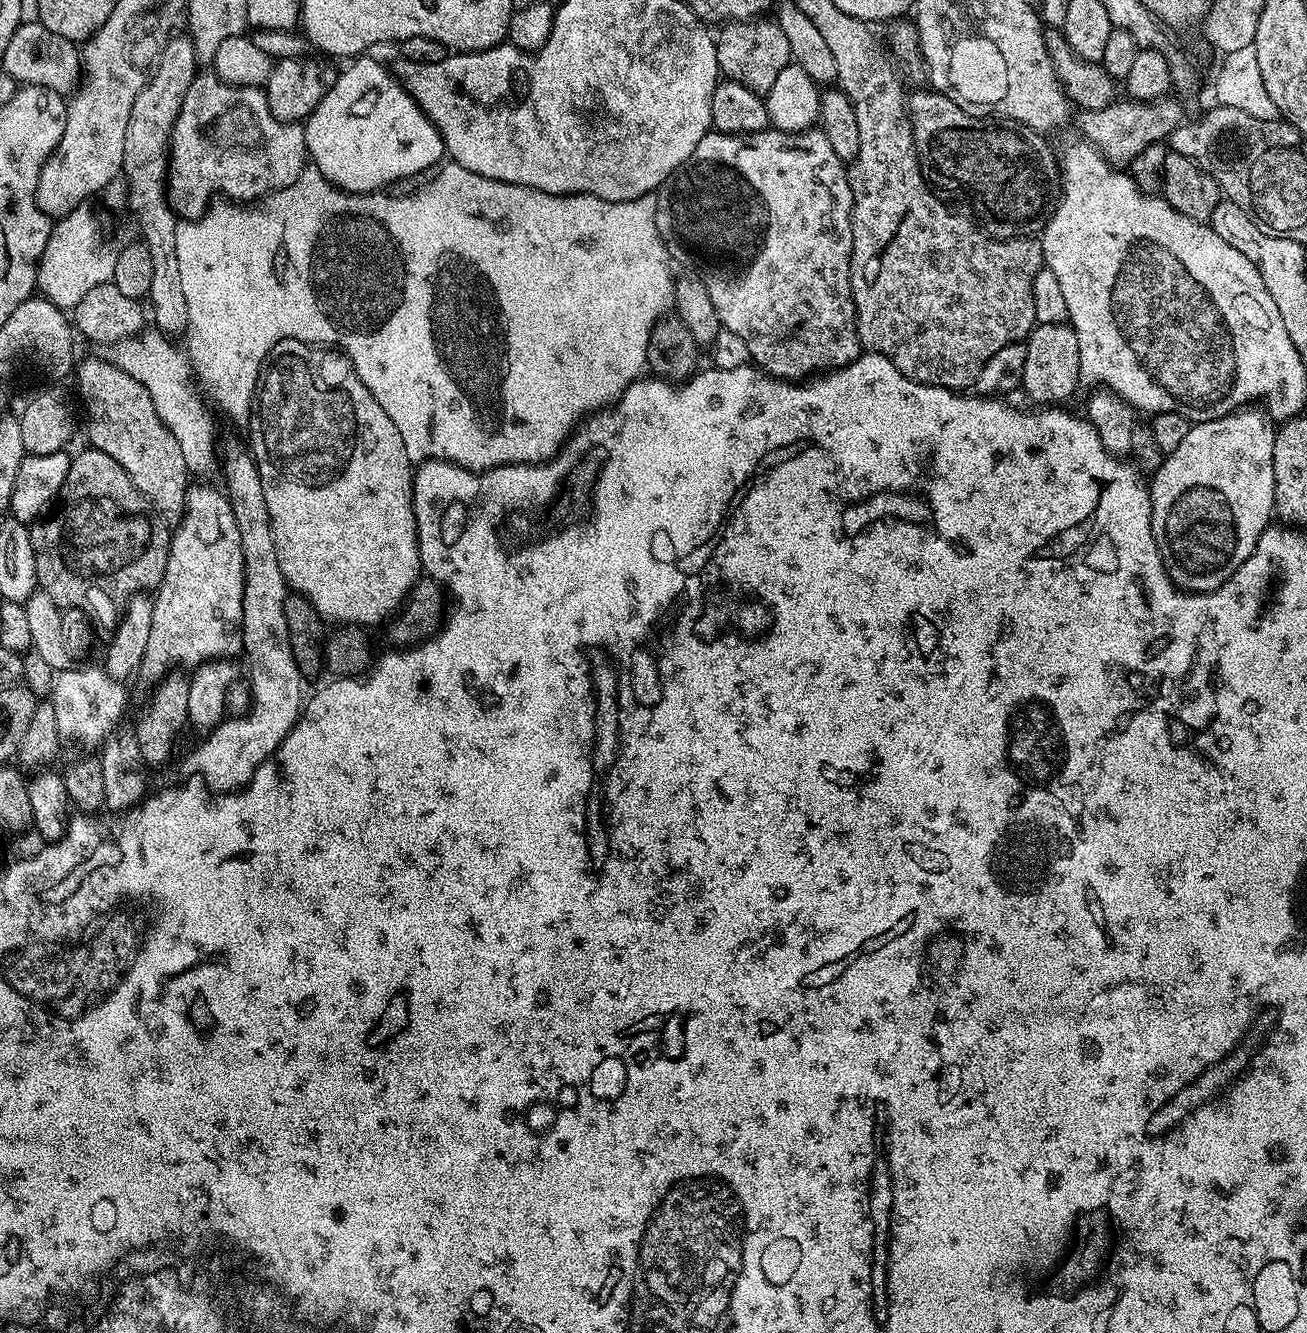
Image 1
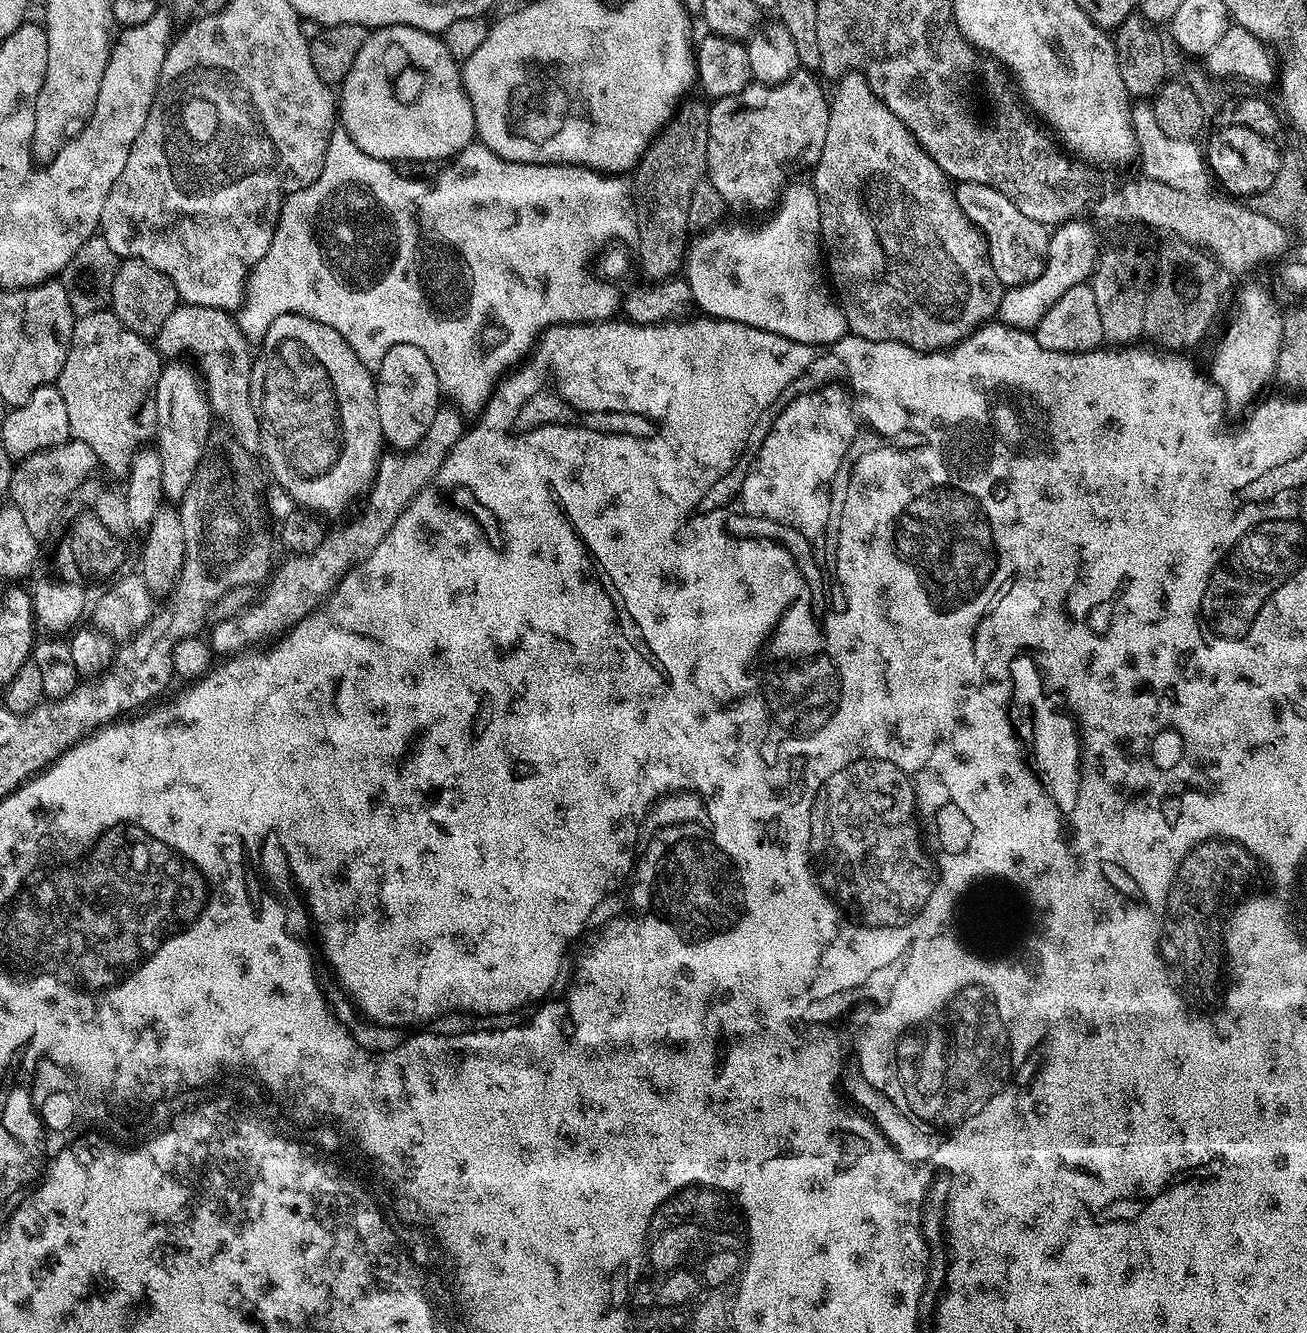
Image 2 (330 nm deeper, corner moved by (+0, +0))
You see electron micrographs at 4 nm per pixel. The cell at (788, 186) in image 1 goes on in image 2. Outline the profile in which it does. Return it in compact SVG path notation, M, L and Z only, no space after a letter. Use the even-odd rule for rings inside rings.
M797 70L790 78L786 78L786 82L781 84L758 84L750 83L742 89L738 94L730 94L721 100L712 100L709 107L709 142L708 142L708 164L706 179L712 183L715 190L722 196L728 206L734 204L769 204L769 206L777 203L778 197L783 193L786 185L789 183L790 177L799 168L811 169L818 162L818 158L822 154L822 146L826 142L826 122L828 121L829 97L824 97L824 88L805 70Z

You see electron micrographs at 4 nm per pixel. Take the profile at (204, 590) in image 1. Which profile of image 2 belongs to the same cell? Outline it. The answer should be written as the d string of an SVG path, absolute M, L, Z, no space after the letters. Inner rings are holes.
M168 362L160 369L156 387L156 431L154 444L162 458L162 486L167 499L179 502L198 470L208 435L214 431L214 415L201 373L188 364Z

